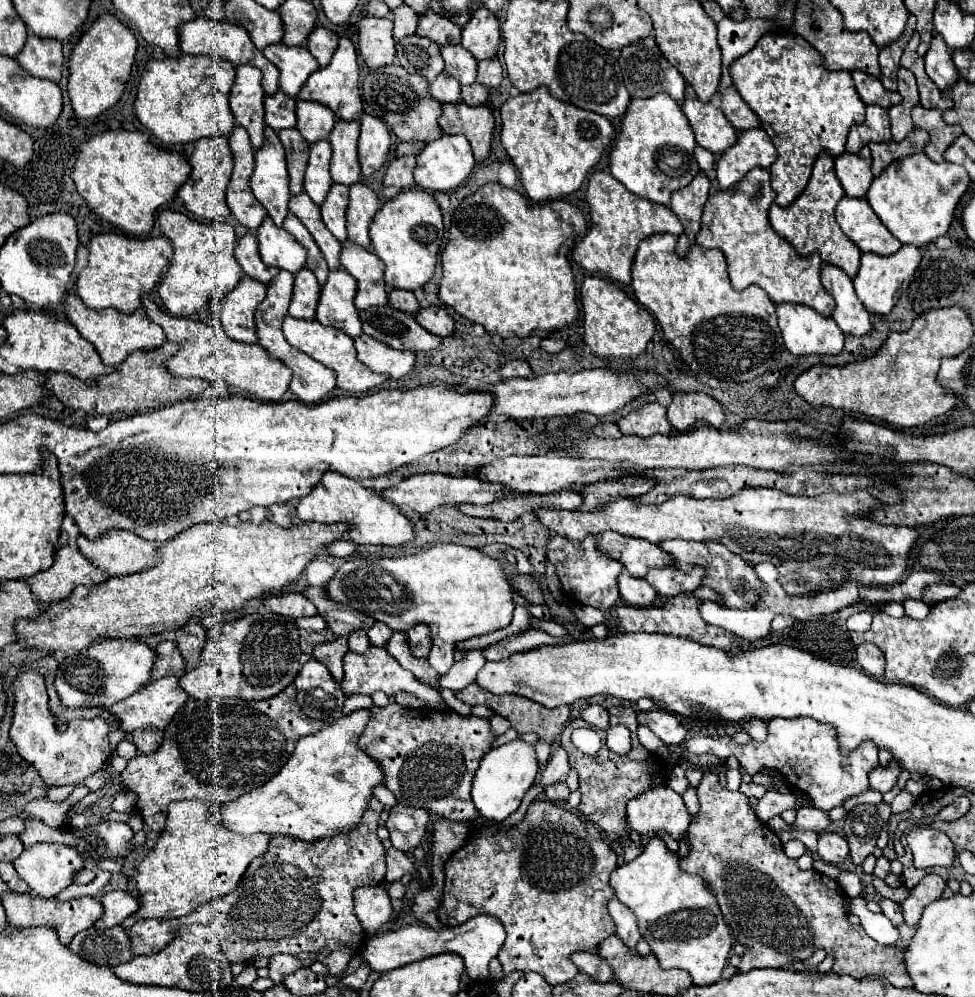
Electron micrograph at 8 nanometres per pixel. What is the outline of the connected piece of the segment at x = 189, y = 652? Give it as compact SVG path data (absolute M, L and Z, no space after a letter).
M189 621L185 627L181 627L177 631L177 647L181 649L183 657L187 659L185 673L199 665L205 641L207 641L207 633L197 621Z

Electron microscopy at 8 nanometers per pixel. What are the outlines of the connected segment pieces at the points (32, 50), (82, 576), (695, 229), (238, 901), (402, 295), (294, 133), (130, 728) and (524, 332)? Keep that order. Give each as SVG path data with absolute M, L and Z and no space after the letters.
M29 35L23 51L15 59L33 77L49 79L53 83L61 81L63 53L61 43L55 39L39 39L35 35Z
M61 547L55 553L55 563L25 581L31 585L33 595L43 603L57 603L71 595L77 585L97 585L107 581L109 575L95 567L77 547Z
M699 173L687 187L683 187L671 197L671 211L679 217L681 225L685 227L675 249L679 257L685 257L689 253L689 247L695 243L695 237L701 229L701 211L707 199L709 179L703 173Z
M371 799L363 819L361 829L355 829L345 835L335 835L331 839L317 839L315 843L303 843L301 839L291 839L289 835L275 835L269 841L269 849L263 857L257 857L251 861L247 871L243 873L239 885L229 895L211 899L197 907L197 911L191 911L189 915L181 919L143 919L137 921L127 933L131 937L131 949L135 955L153 955L167 947L183 929L185 925L201 923L211 927L221 943L223 953L231 963L247 963L255 957L273 957L279 953L285 955L299 955L299 953L319 953L323 947L329 949L329 955L325 957L325 967L329 969L329 975L339 977L351 957L359 951L365 933L355 917L353 911L353 893L357 887L371 887L381 885L385 879L385 847L381 839L377 837L379 817L383 813L383 805L377 799Z
M393 289L389 293L389 305L395 307L397 311L403 311L403 313L411 313L411 315L417 315L419 313L419 301L415 299L415 295L411 291L401 291L401 289Z
M297 129L279 131L279 139L287 153L291 195L299 195L303 193L303 175L305 175L305 167L309 159L309 143L299 135Z
M167 675L167 677L161 677L161 679L155 679L151 681L149 685L141 687L137 693L133 693L129 699L121 701L121 703L115 703L109 711L119 719L121 727L127 731L127 733L133 733L137 729L149 729L149 727L155 727L155 729L165 729L173 715L177 713L179 707L185 705L185 701L189 699L189 695L185 693L185 689L179 685L179 677L175 675Z
M487 183L473 195L465 197L453 211L449 241L441 253L443 279L439 299L459 315L483 325L489 333L507 337L541 337L569 327L579 317L577 289L571 273L569 251L585 237L587 221L579 207L567 201L535 205L515 189Z

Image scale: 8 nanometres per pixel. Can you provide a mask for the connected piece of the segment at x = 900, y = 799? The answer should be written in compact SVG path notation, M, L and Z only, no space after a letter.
M901 791L901 793L893 799L893 803L891 803L891 813L905 813L905 811L909 811L909 809L913 807L913 801L915 801L915 797L913 797L911 793Z

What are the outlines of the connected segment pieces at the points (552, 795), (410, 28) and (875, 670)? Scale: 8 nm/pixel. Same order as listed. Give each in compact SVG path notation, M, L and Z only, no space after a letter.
M555 783L555 785L549 785L545 787L545 795L549 801L555 801L555 803L561 803L569 797L569 787L565 783Z
M401 5L399 9L395 9L393 11L393 23L395 23L393 37L395 37L395 41L401 41L401 39L413 35L417 29L417 19L419 19L419 15L407 5Z
M863 643L857 647L857 661L865 669L865 673L881 679L885 673L885 657L879 647L873 643Z

